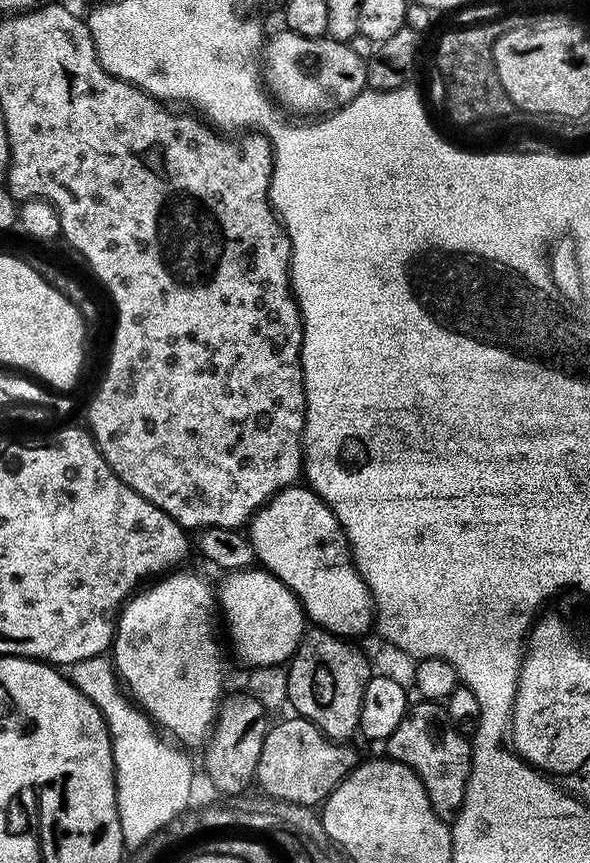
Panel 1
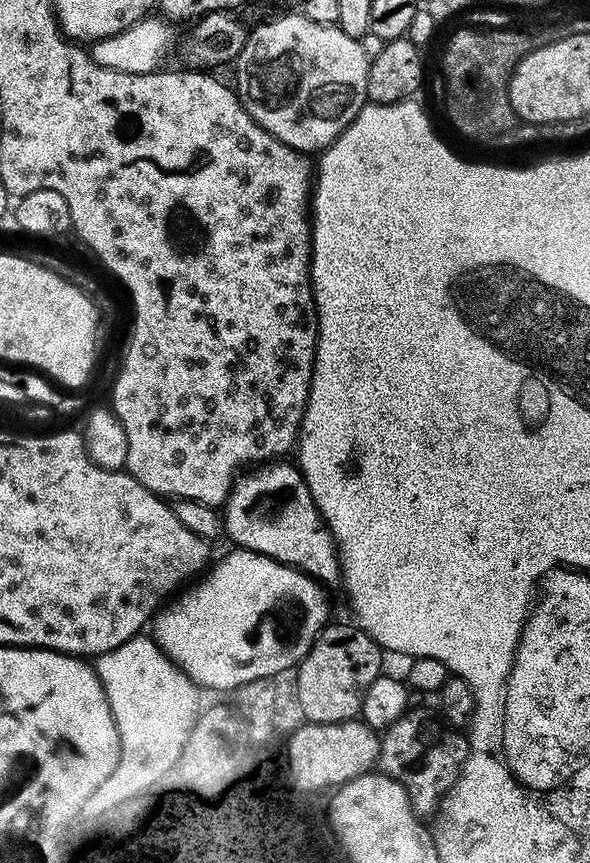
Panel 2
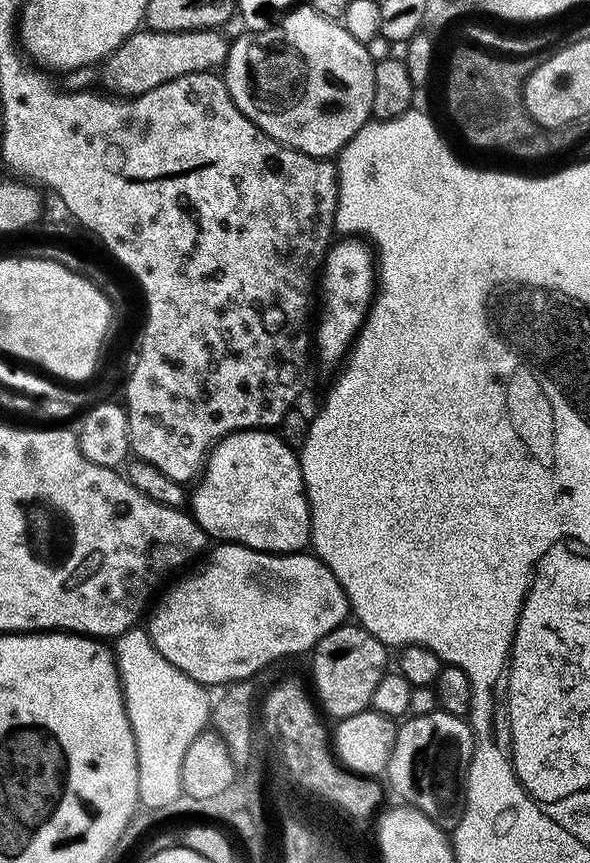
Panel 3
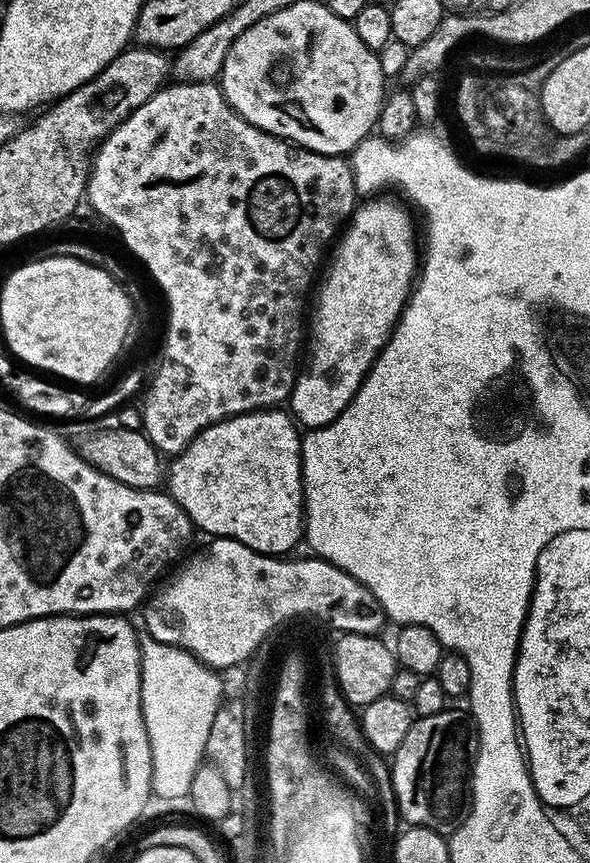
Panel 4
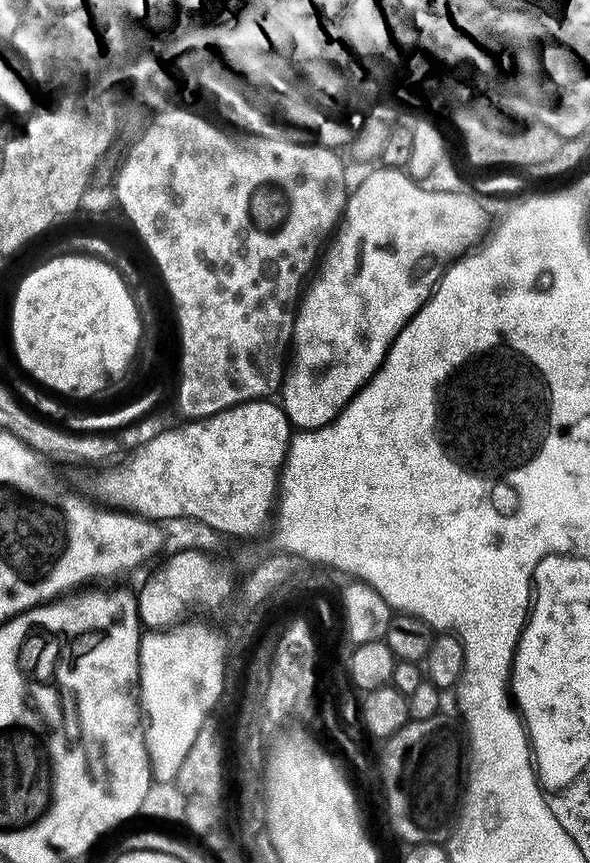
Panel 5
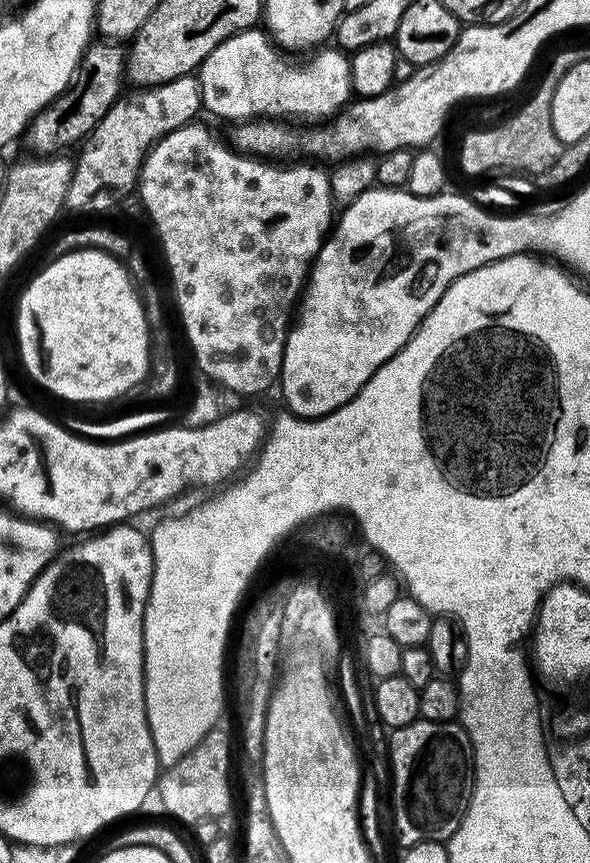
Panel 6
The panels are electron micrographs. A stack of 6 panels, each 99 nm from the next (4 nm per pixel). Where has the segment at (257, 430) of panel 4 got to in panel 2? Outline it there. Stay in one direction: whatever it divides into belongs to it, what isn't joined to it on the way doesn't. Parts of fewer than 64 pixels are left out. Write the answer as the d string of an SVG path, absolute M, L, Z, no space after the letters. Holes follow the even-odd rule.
M265 462L235 477L232 490L228 493L228 499L222 508L224 532L236 543L233 545L241 549L257 552L283 564L291 564L292 567L305 572L307 576L320 581L321 585L329 586L328 584L334 583L335 580L337 583L341 579L341 574L340 557L336 554L336 541L324 525L320 511L314 506L310 498L310 490L299 467L295 463L284 463L288 462Z

